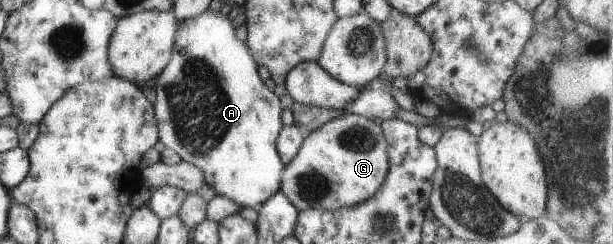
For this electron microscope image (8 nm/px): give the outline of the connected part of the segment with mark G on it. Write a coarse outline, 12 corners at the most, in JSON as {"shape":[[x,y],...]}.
{"shape":[[346,112],[282,170],[299,212],[355,206],[389,167],[382,125]]}

